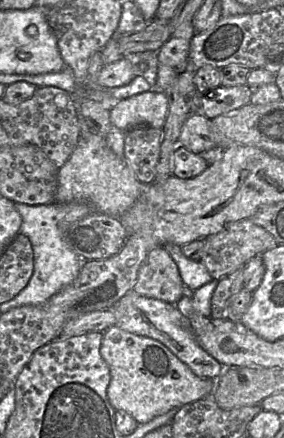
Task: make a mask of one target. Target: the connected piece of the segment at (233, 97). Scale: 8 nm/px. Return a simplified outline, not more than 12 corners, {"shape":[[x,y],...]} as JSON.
{"shape":[[247,85],[218,86],[200,96],[213,118],[250,103]]}

